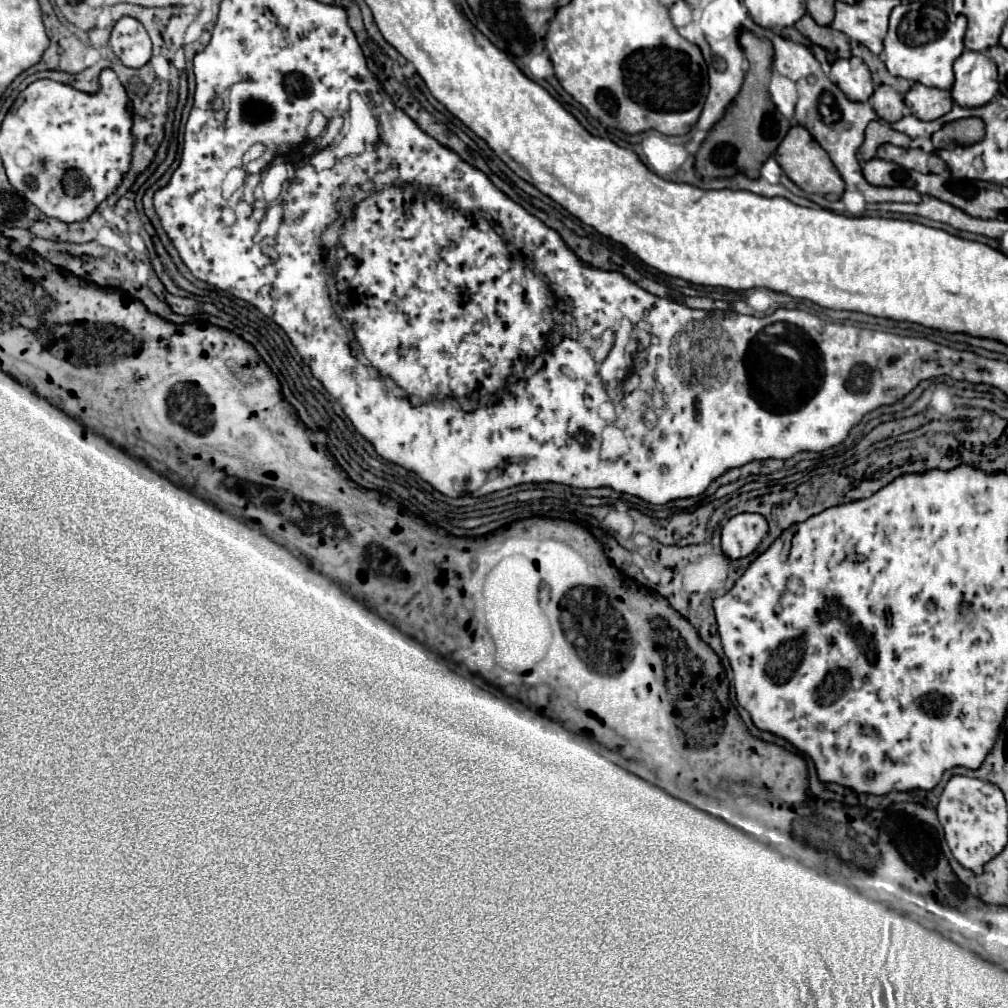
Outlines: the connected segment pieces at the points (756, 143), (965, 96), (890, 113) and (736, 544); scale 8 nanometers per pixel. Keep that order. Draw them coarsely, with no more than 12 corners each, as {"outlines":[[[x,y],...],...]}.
{"outlines":[[[742,31],[750,63],[694,161],[708,179],[758,179],[788,129],[768,93],[772,43]],[[964,51],[952,97],[980,107],[998,93],[994,61]],[[880,85],[870,105],[880,119],[894,123],[906,113],[904,97]],[[756,513],[722,527],[722,551],[746,557],[760,545],[768,523]]]}

